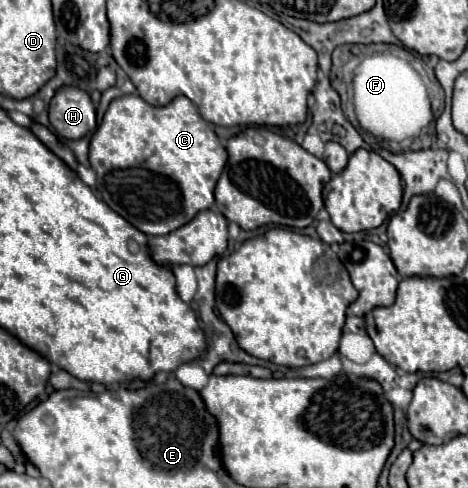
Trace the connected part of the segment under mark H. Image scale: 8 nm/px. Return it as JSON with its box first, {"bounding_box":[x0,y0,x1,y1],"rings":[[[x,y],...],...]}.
{"bounding_box":[50,86,96,140],"rings":[[[64,86],[50,102],[50,124],[64,140],[80,140],[96,128],[96,110],[84,90]]]}

